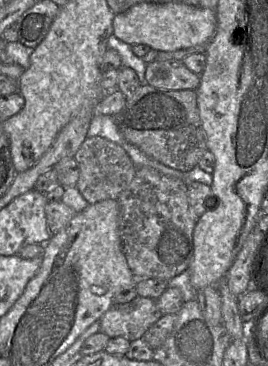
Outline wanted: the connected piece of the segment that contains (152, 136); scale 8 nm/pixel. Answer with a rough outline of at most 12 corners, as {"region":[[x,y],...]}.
{"region":[[143,84],[113,118],[184,173],[207,150],[195,90]]}

